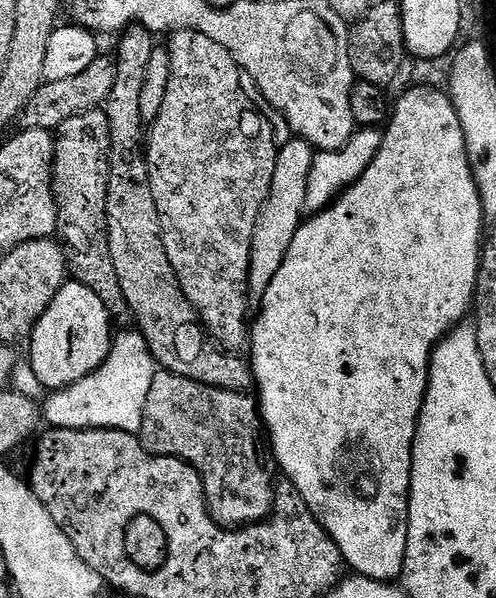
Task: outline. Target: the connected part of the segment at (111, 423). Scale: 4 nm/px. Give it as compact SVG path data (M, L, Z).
M136 330L118 331L109 345L107 358L96 371L87 378L73 384L69 388L53 390L43 400L43 420L49 428L66 428L67 430L87 430L102 428L119 432L140 433L143 426L143 414L147 410L147 394L151 394L151 382L155 382L155 374L159 365L154 360L143 334Z

